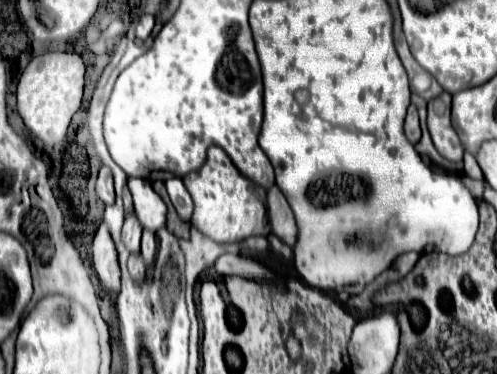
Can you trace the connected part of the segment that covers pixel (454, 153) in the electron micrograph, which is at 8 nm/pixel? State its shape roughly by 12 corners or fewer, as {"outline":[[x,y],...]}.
{"outline":[[451,95],[429,101],[435,149],[453,163],[463,147],[451,125]]}

